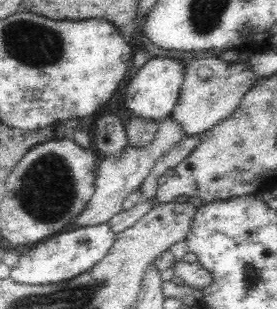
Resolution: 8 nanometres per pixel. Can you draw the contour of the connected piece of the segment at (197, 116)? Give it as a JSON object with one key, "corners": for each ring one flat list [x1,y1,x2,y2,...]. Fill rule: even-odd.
{"corners":[[219,57,193,58,186,62,186,73,181,91,171,116,178,122,187,137,204,134,220,121,228,119,244,93,254,85,259,77,252,72,250,64,226,62]]}

